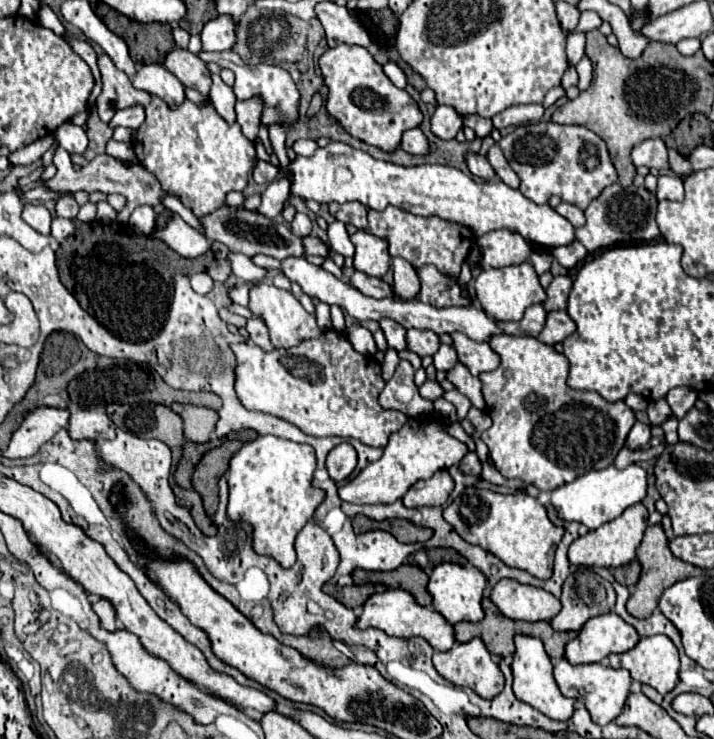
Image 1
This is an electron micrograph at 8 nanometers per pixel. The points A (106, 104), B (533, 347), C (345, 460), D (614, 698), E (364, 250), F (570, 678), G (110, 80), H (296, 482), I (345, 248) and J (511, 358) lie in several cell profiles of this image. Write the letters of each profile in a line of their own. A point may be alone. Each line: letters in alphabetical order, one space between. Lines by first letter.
A G
B J
C
D F
E
H
I

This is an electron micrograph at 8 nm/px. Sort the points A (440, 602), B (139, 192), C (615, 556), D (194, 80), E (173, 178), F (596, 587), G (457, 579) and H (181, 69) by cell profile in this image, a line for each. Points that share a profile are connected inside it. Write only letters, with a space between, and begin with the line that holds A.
A G
B
C
D H
E
F

